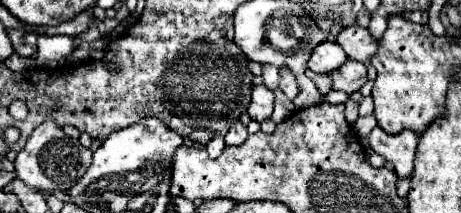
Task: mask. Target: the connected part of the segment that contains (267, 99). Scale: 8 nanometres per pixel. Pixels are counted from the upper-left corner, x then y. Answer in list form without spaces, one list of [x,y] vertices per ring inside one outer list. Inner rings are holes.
[[[256,85],[252,89],[252,103],[248,107],[248,115],[254,121],[262,123],[272,117],[272,111],[274,111],[274,93],[266,85]]]

